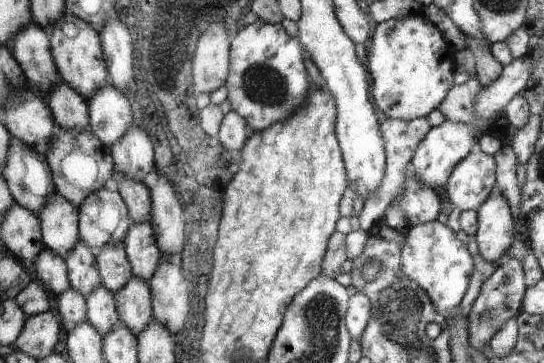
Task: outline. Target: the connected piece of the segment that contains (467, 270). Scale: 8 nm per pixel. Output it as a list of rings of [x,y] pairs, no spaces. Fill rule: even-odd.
[[[439,221],[411,226],[405,234],[401,264],[405,277],[423,287],[441,315],[449,317],[453,309],[461,303],[473,273],[473,257],[467,251],[468,245],[461,242],[450,227]]]

